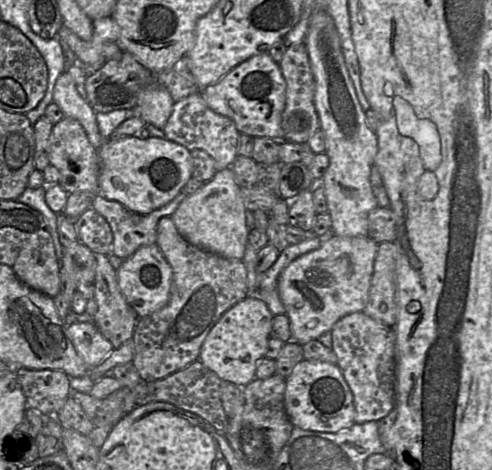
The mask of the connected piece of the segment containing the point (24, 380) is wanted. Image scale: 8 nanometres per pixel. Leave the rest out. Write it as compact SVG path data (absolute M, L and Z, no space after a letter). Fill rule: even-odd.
M24 367L15 369L28 407L44 417L56 415L66 399L71 396L69 376L63 371Z

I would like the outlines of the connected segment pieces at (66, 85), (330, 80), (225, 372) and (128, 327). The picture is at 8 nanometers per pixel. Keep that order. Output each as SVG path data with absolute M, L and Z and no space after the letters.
M67 71L63 72L56 82L53 103L60 107L65 117L74 118L81 124L89 142L97 151L103 146L106 140L99 132L96 112L88 101L80 96Z
M323 9L313 12L305 47L315 80L314 103L326 138L329 166L321 180L331 218L331 234L344 237L368 236L368 216L378 207L370 184L370 172L378 152L376 133L367 124L349 72L332 17Z
M246 296L224 312L207 334L199 360L220 379L245 387L256 378L257 364L265 357L273 314L260 298Z
M94 254L96 260L94 299L97 312L93 323L100 333L118 348L132 339L138 320L135 311L124 299L118 287L116 270L104 254Z

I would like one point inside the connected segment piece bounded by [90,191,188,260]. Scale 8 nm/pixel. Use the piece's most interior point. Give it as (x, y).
(130, 231)

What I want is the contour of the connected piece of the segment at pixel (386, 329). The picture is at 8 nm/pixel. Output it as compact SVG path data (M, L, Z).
M354 312L338 320L331 330L331 349L353 395L355 423L378 422L395 406L396 357L394 328L364 312Z

